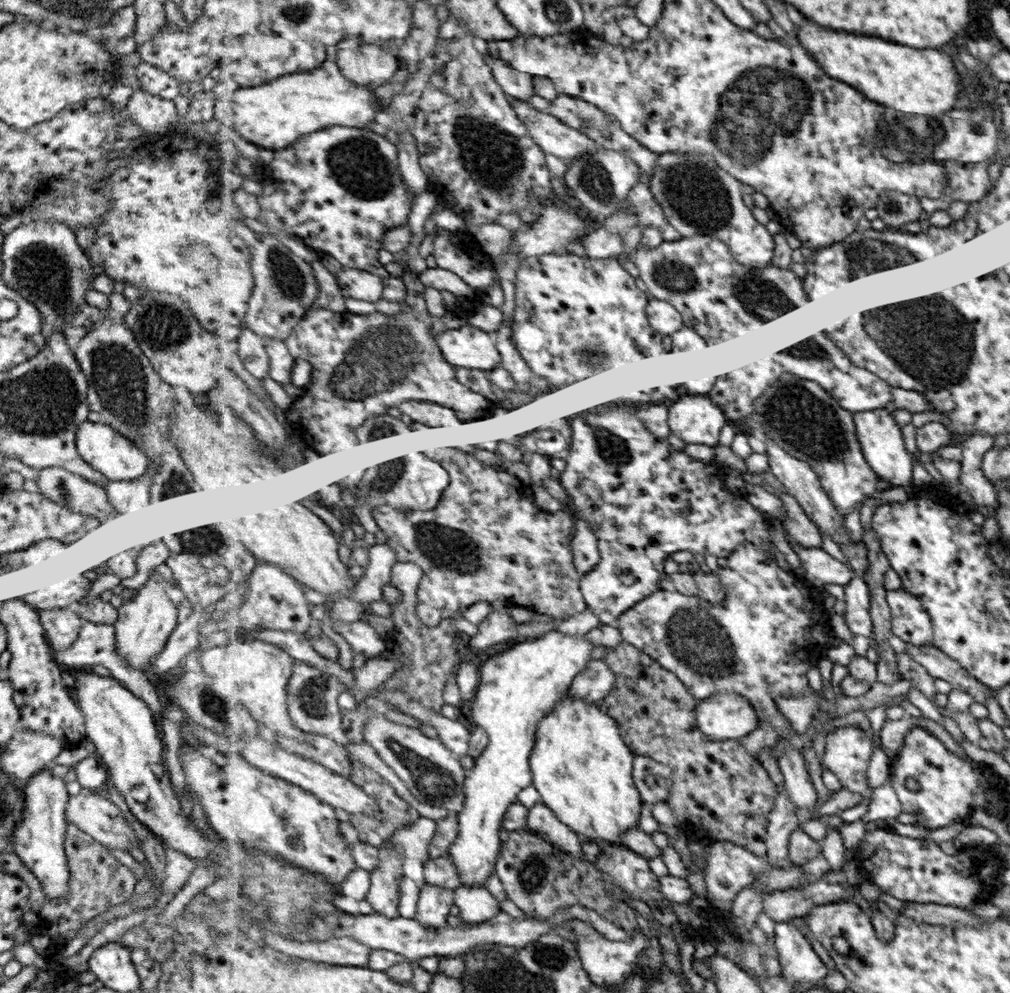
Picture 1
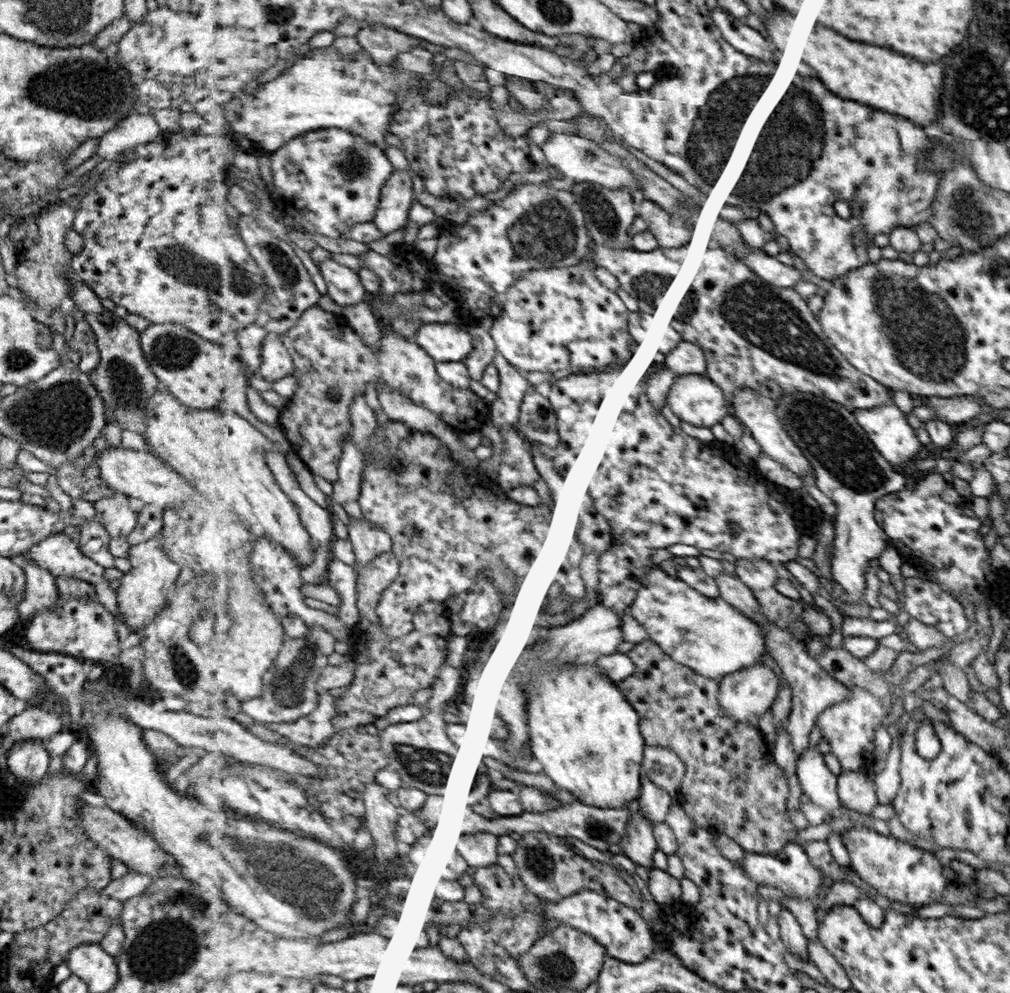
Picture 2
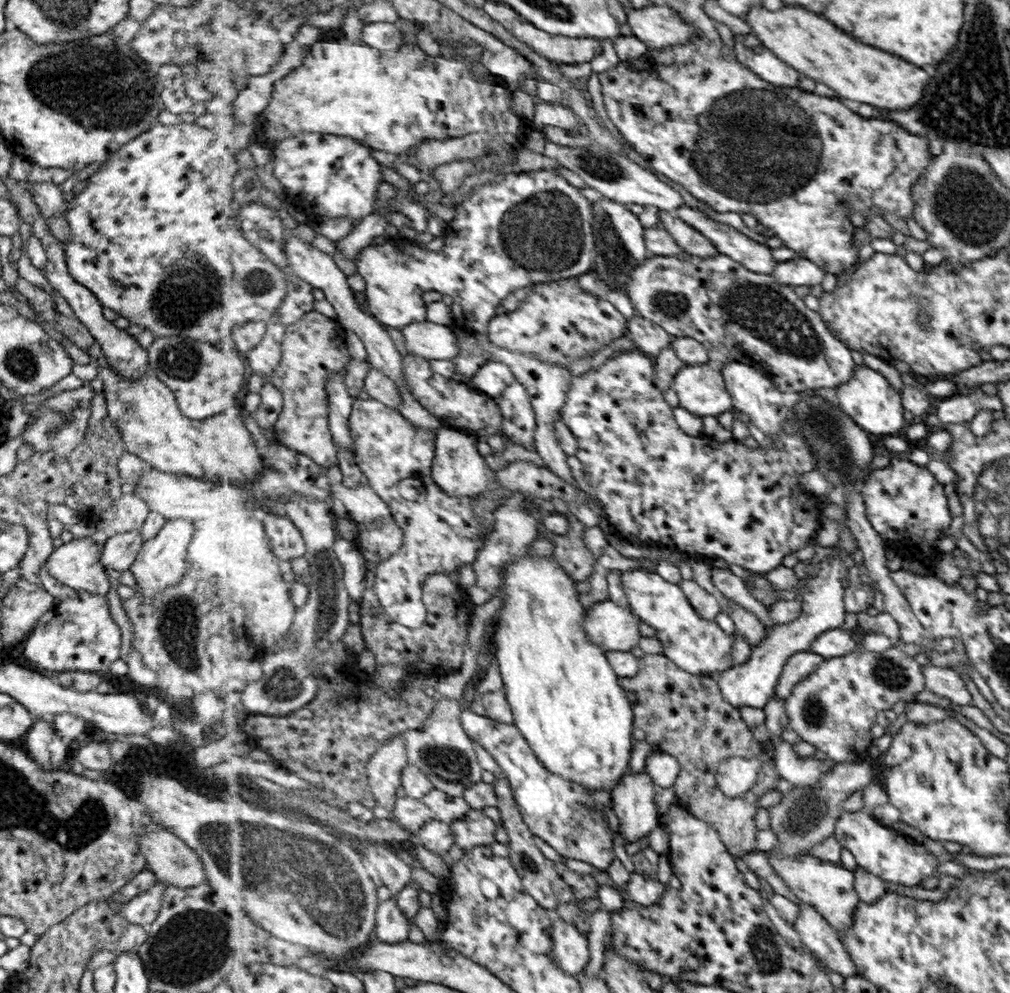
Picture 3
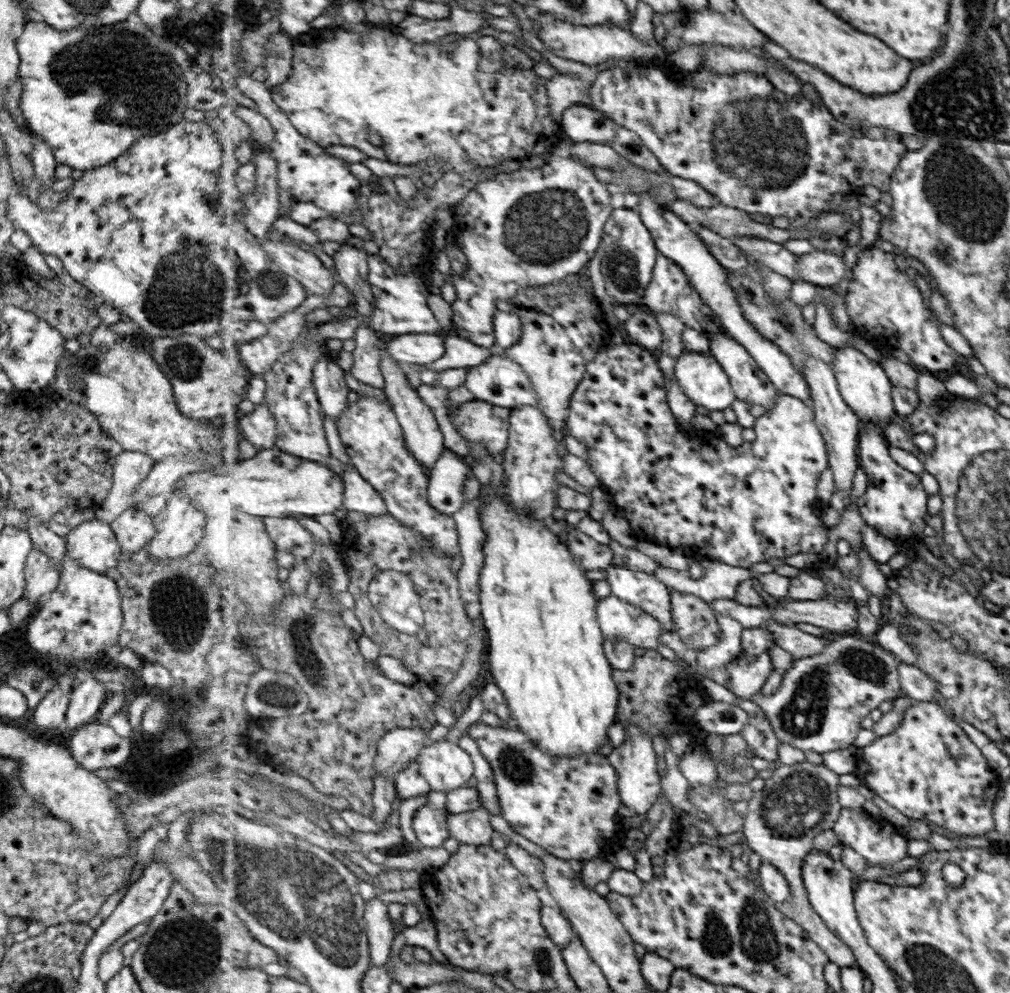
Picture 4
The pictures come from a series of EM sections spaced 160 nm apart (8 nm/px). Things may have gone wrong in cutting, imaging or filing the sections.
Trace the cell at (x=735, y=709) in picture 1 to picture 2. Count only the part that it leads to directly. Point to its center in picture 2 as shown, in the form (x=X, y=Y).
(x=747, y=696)

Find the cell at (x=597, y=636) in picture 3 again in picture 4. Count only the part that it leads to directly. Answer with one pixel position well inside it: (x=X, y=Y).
(x=620, y=620)

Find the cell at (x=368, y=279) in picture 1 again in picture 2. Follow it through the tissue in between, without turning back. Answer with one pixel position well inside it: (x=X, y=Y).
(x=344, y=285)

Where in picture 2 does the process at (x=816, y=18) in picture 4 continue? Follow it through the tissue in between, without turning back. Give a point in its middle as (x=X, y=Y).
(x=869, y=73)

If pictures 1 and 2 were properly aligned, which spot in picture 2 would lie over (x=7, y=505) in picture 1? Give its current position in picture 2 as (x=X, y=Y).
(x=13, y=515)

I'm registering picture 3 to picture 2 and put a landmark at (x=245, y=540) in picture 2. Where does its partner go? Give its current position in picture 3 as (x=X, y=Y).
(x=249, y=536)

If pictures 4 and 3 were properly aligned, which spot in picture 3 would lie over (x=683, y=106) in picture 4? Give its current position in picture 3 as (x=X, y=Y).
(x=674, y=114)

